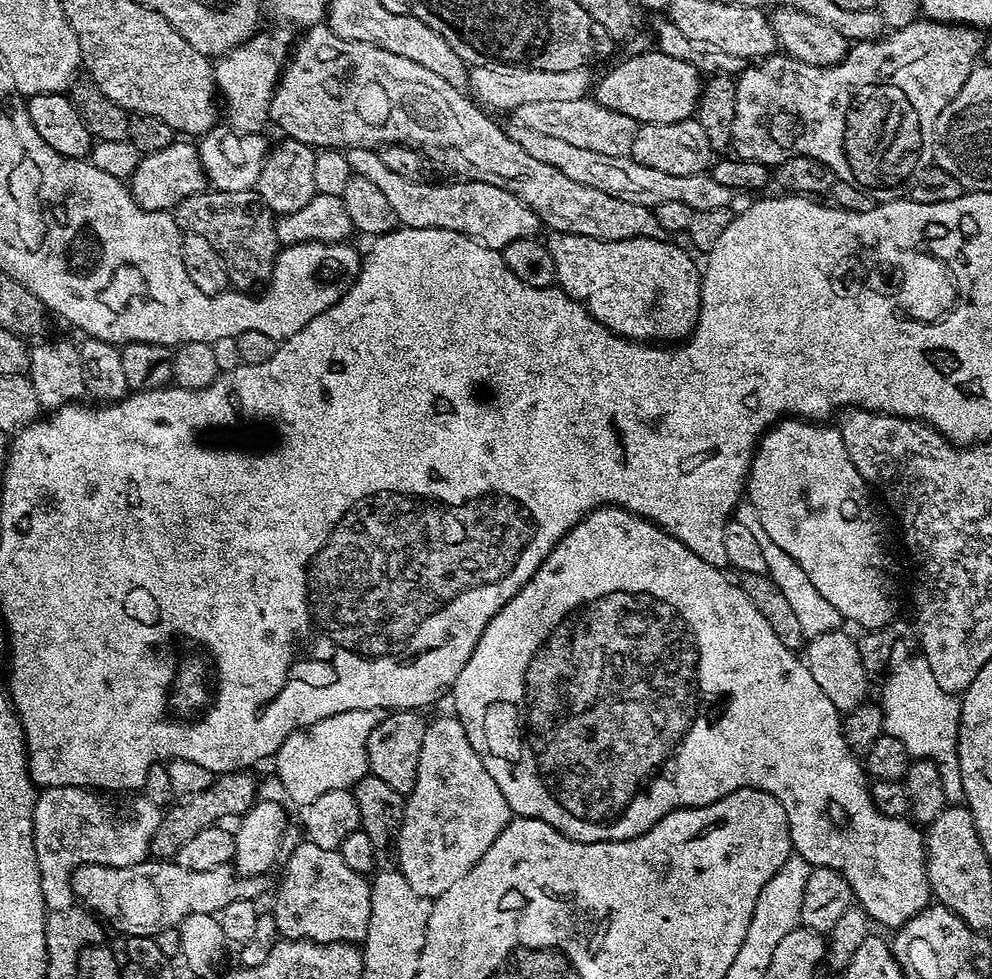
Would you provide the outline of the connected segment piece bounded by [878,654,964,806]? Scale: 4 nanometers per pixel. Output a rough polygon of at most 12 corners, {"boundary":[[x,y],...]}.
{"boundary":[[923,655],[892,657],[885,733],[935,764],[945,801],[964,798],[960,700]]}

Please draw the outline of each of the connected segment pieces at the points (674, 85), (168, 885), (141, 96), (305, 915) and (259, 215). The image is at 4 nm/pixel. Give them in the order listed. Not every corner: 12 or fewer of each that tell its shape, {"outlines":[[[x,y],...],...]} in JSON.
{"outlines":[[[658,50],[614,65],[594,99],[645,125],[689,119],[701,73]],[[149,858],[81,864],[70,884],[124,934],[259,899],[268,878]],[[156,12],[78,22],[99,91],[204,132],[209,57]],[[305,839],[276,896],[279,935],[363,941],[372,885]],[[214,190],[182,210],[239,291],[269,283],[282,250],[256,192]]]}

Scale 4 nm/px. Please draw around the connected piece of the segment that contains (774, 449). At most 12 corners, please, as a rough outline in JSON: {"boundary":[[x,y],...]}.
{"boundary":[[784,418],[746,496],[845,621],[893,623],[888,524],[839,427]]}

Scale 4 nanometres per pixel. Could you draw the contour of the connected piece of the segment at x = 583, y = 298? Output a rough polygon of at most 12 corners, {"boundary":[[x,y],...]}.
{"boundary":[[556,230],[559,285],[618,336],[691,333],[701,269],[656,236]]}

